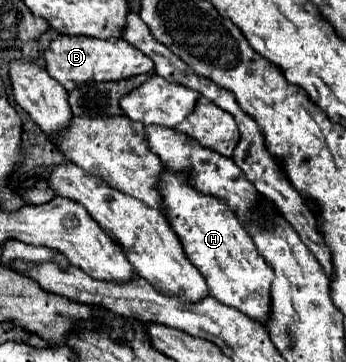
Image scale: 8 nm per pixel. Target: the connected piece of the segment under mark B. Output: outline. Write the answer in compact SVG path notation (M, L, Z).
M58 35L44 53L46 71L68 91L86 83L122 81L142 73L154 73L154 63L140 49L132 47L124 39L88 39L74 35Z

